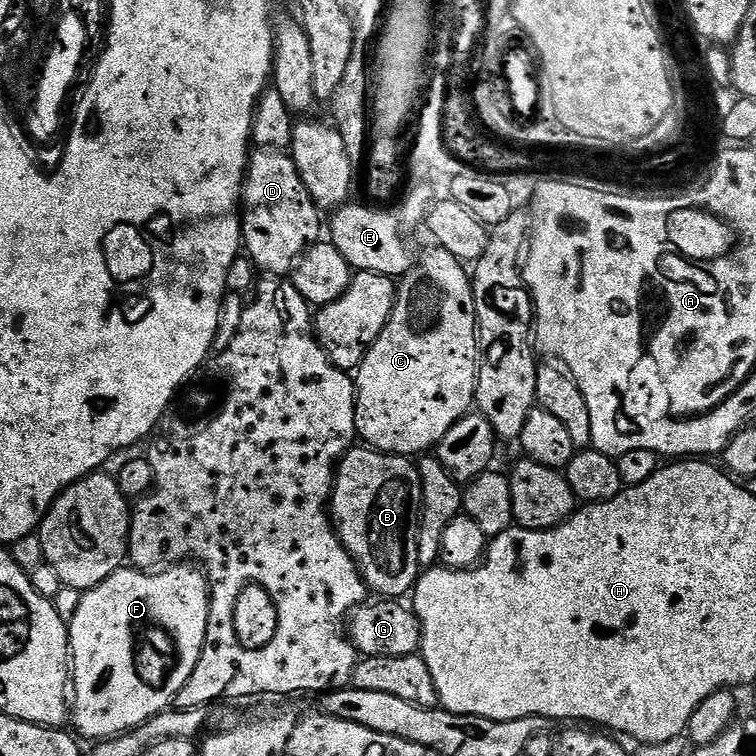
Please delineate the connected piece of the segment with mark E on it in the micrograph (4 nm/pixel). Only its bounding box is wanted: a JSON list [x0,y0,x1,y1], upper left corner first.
[330,202,414,278]

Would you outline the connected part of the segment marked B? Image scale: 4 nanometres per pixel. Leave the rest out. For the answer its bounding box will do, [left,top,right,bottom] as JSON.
[330,446,423,597]

